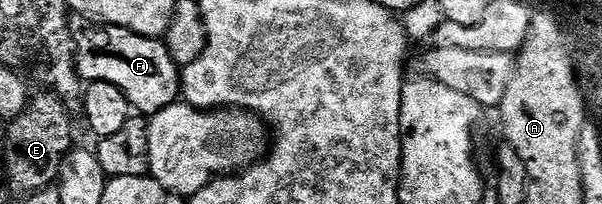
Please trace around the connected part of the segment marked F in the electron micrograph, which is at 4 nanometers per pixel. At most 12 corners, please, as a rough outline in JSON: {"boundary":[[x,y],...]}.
{"boundary":[[119,26],[79,29],[87,83],[116,84],[142,116],[179,101],[165,41]]}

